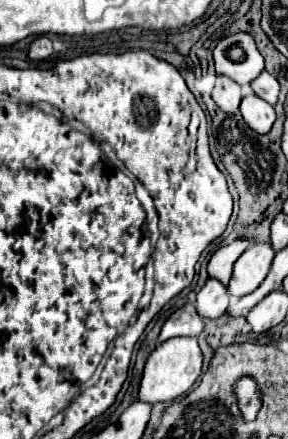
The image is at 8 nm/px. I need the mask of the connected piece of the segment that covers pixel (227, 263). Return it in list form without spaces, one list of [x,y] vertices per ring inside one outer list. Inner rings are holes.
[[[241,238],[241,240],[233,240],[233,242],[227,244],[227,246],[221,246],[221,248],[211,256],[211,260],[209,260],[209,266],[207,266],[209,276],[221,280],[221,282],[227,286],[227,284],[229,284],[229,278],[231,278],[231,268],[233,268],[233,264],[235,264],[235,260],[249,248],[249,244],[251,244],[251,240]]]

